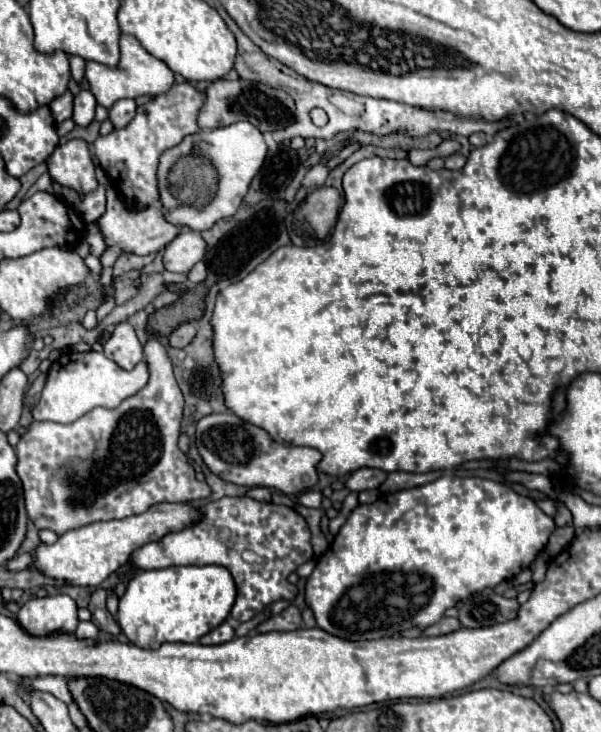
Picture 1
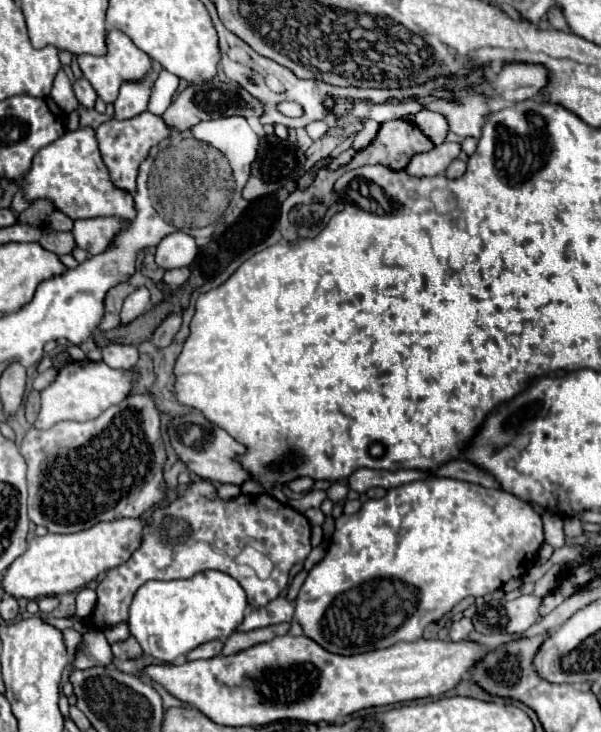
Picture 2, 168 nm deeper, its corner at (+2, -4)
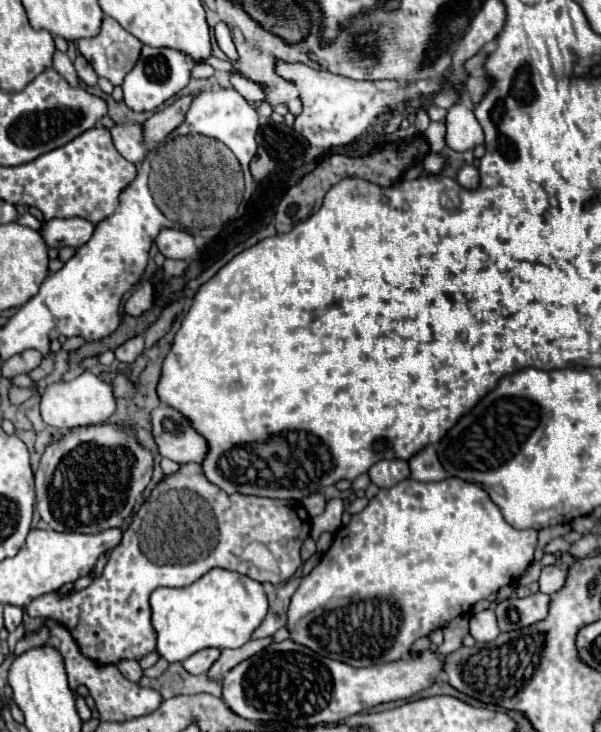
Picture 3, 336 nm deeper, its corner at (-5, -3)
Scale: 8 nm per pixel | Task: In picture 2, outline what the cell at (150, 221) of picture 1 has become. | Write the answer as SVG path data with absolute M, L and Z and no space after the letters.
M89 218L89 220L75 220L71 234L75 238L77 248L95 256L107 250L111 238L121 228L123 228L123 220L117 218Z

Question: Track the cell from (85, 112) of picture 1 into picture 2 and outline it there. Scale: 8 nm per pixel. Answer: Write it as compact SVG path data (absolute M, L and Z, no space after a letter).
M77 78L77 80L73 82L73 90L75 90L77 100L79 100L83 106L87 106L87 108L93 108L93 106L95 106L97 94L95 94L95 90L93 90L93 86L89 84L87 78Z

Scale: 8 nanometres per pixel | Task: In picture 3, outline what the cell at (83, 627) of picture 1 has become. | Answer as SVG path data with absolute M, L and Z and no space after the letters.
M118 661L118 671L126 677L126 679L130 679L130 681L138 681L140 677L142 677L142 667L138 665L138 661Z

